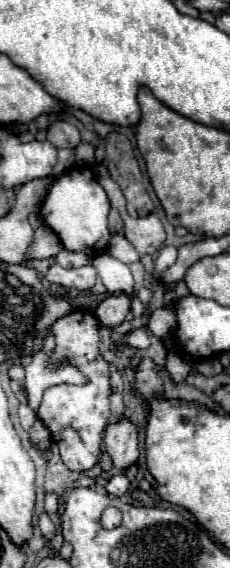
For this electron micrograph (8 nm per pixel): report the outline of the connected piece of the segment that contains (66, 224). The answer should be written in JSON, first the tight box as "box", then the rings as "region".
{"box":[40,167,110,253],"region":[[[74,167],[54,181],[42,203],[40,215],[44,223],[60,237],[66,249],[102,253],[106,251],[110,239],[108,211],[110,211],[110,201],[100,183],[94,179],[94,173],[90,169]]]}

